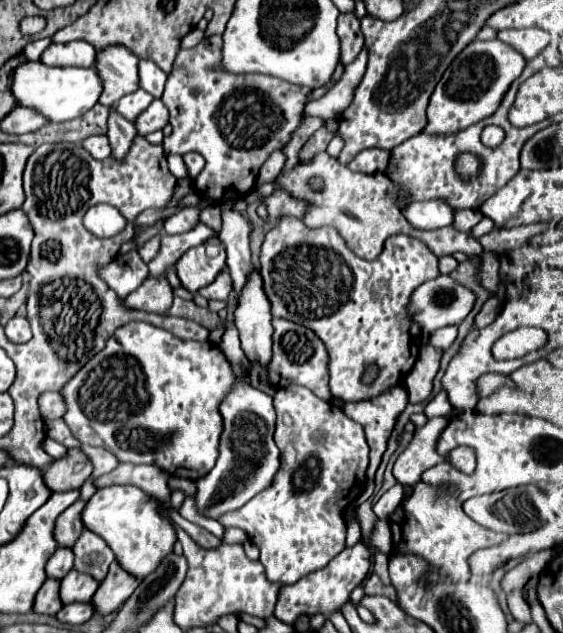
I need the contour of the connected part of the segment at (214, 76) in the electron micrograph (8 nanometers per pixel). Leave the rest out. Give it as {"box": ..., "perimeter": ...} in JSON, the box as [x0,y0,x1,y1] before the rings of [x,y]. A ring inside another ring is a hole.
{"box":[161,35,311,202],"perimeter":[[[213,35],[203,39],[193,49],[181,49],[173,63],[173,71],[165,83],[165,91],[161,101],[169,109],[169,123],[173,131],[163,139],[163,147],[167,153],[187,153],[197,151],[205,157],[205,169],[193,181],[195,191],[202,198],[213,202],[225,202],[235,197],[243,197],[253,189],[259,167],[263,161],[275,151],[281,149],[293,135],[293,131],[301,123],[301,113],[307,103],[307,93],[311,89],[303,89],[299,85],[291,85],[287,81],[279,81],[277,77],[263,73],[247,73],[235,75],[220,69],[223,40],[221,35]]]}

